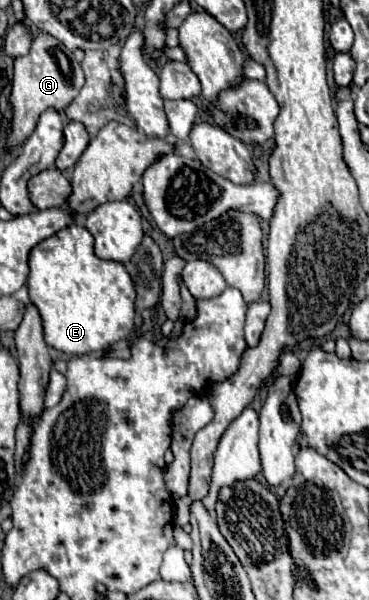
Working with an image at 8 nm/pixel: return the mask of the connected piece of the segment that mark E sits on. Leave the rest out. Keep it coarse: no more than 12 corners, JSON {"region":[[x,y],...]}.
{"region":[[69,225],[31,249],[45,343],[105,351],[135,329],[123,263]]}

